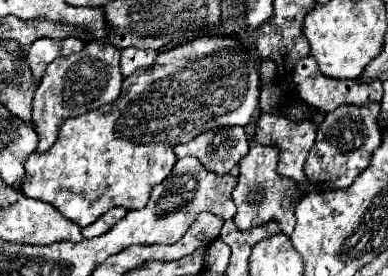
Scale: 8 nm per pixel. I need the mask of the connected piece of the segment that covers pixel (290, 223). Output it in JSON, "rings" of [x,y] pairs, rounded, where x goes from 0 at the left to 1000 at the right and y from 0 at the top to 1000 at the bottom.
{"rings":[[[657,507],[642,522],[642,558],[616,587],[616,667],[601,688],[601,732],[611,775],[601,790],[616,833],[647,833],[688,804],[714,804],[729,848],[750,848],[760,826],[760,746],[776,725],[776,696],[760,681],[760,652],[729,645],[714,630],[714,565],[709,529],[673,529]]]}

